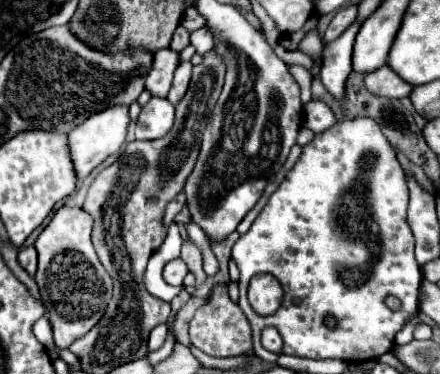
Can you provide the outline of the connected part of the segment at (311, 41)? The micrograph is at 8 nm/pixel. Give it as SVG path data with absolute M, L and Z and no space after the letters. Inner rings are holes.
M312 28L310 32L306 32L306 38L302 38L300 46L298 46L298 50L308 54L312 58L312 62L318 60L318 56L322 54L322 48L324 48L324 44L322 44L322 40L318 36L318 28Z

